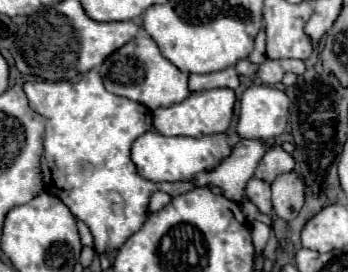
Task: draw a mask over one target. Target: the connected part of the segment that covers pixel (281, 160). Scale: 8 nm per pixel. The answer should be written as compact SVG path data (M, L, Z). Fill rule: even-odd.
M276 147L264 155L254 175L266 183L272 183L278 175L292 171L292 167L294 167L294 159L282 147Z

